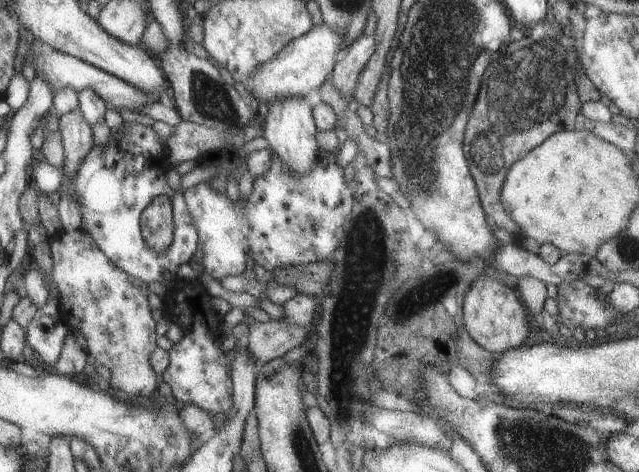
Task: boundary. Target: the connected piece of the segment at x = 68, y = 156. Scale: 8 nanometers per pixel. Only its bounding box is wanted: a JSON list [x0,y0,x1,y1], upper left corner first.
[57,107,92,177]

